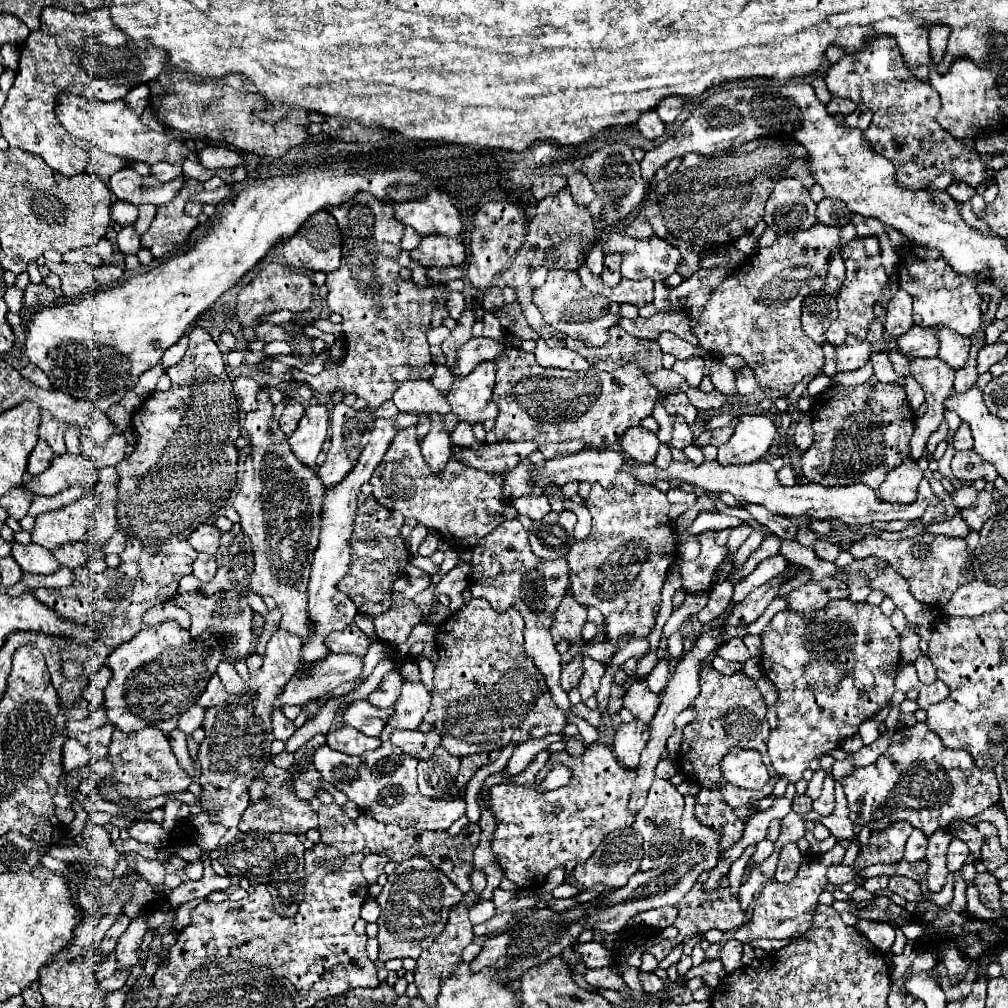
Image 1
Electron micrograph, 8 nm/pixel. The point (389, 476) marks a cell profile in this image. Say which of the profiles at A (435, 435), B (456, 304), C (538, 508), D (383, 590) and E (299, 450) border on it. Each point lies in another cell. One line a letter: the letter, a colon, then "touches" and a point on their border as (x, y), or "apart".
A: touches (428, 466)
B: apart
C: touches (514, 507)
D: touches (387, 508)
E: apart

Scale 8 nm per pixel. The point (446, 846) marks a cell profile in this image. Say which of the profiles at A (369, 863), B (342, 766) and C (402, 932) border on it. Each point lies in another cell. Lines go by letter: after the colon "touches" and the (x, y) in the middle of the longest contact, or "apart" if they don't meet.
A: touches (383, 854)
B: touches (400, 826)
C: touches (436, 869)

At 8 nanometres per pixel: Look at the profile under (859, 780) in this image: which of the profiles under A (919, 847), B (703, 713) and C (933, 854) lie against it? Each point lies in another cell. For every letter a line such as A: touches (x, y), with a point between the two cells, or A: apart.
A: touches (921, 832)
B: apart
C: touches (938, 829)

